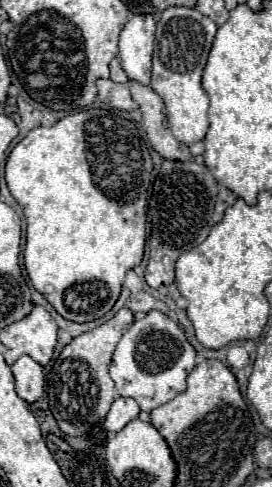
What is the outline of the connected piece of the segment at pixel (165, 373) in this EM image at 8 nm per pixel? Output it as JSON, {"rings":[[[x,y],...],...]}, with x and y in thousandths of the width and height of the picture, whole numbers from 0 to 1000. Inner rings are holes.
{"rings":[[[544,639],[537,651],[493,659],[485,671],[441,696],[441,704],[419,721],[419,733],[404,741],[404,774],[426,786],[434,811],[500,819],[515,840],[551,848],[559,840],[574,840],[581,832],[603,832],[610,823],[640,819],[669,799],[684,799],[684,774],[721,749],[713,737],[721,737],[721,721],[691,704],[669,671],[647,659],[632,659],[618,647],[603,647],[596,639]]]}

